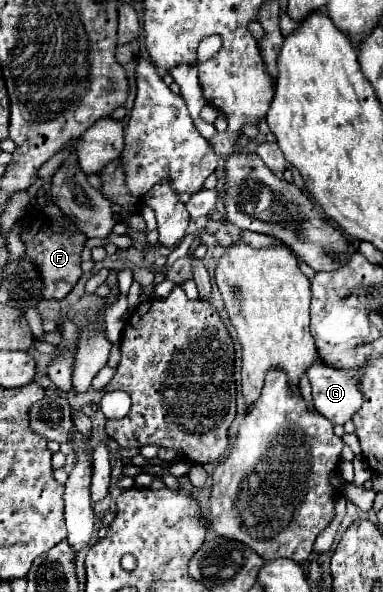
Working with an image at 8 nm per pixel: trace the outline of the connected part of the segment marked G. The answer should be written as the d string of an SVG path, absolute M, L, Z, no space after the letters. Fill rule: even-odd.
M316 363L308 369L308 379L318 413L334 425L344 425L360 409L362 393L356 389L358 375Z

